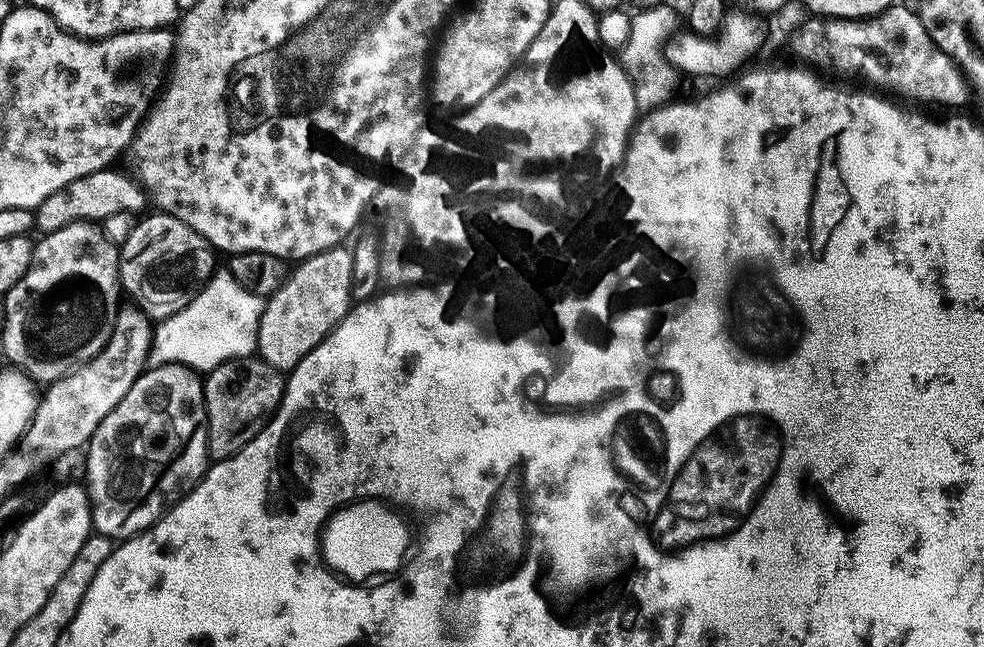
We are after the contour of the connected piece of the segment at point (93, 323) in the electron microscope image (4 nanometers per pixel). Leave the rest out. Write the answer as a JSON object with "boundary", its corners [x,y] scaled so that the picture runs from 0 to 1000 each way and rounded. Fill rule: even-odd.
{"boundary":[[[80,340],[63,355],[42,363],[33,386],[33,408],[22,430],[3,459],[4,544],[33,583],[38,595],[62,587],[74,569],[96,555],[108,535],[118,498],[118,431],[123,431],[122,386],[106,366],[97,345]]]}

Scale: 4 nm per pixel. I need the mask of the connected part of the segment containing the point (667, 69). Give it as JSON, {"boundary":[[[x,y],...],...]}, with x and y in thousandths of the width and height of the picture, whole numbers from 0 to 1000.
{"boundary":[[[675,3],[667,12],[647,17],[642,25],[642,63],[637,71],[632,97],[635,111],[642,122],[642,138],[646,145],[649,168],[673,168],[683,155],[681,151],[687,142],[689,110],[677,85],[677,70],[689,49],[687,31],[689,31],[688,19]]]}

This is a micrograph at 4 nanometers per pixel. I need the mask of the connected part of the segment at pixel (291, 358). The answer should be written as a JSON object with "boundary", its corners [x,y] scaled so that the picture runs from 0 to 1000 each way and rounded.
{"boundary":[[[350,380],[332,383],[322,396],[304,403],[296,419],[292,437],[277,457],[271,459],[268,482],[264,487],[264,507],[260,512],[263,555],[269,556],[275,569],[292,578],[328,529],[342,507],[359,474],[358,461],[358,389]]]}

